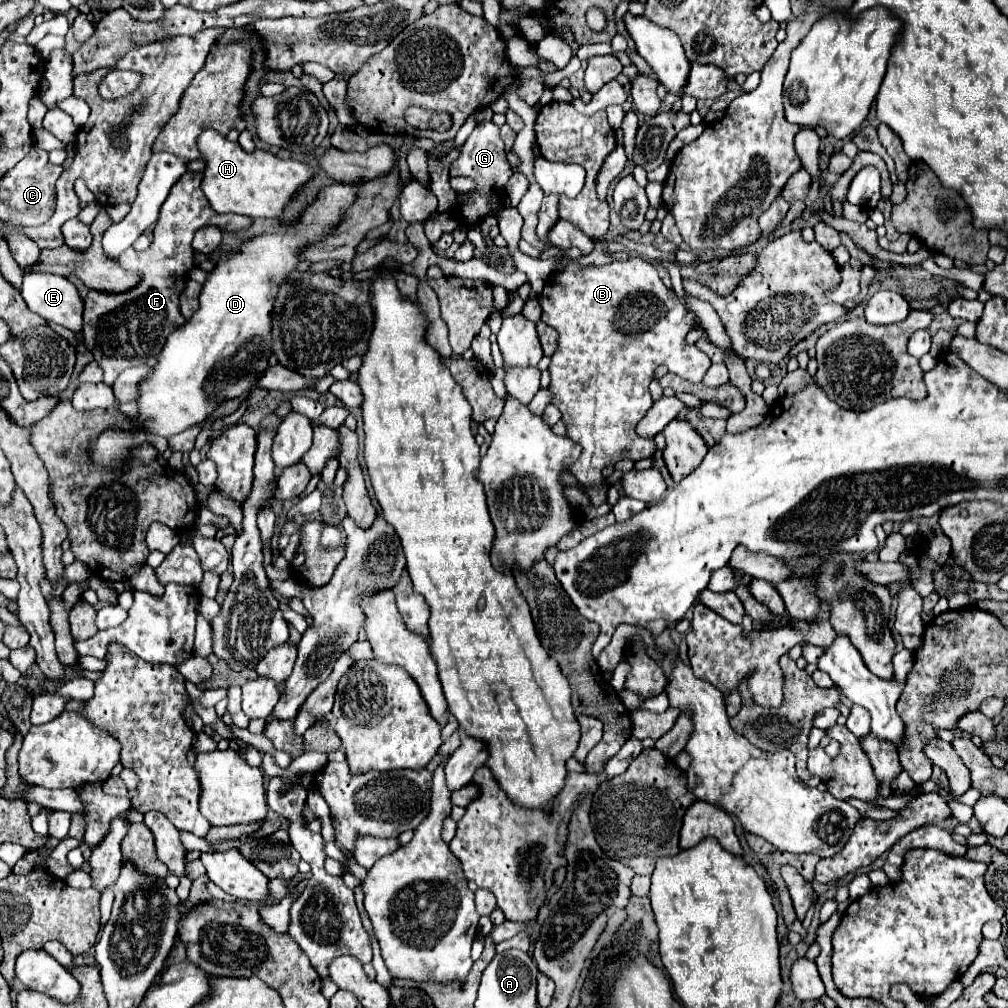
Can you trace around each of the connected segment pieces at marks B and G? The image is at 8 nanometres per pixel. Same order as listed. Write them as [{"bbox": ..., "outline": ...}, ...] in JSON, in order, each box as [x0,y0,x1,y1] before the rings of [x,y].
[{"bbox":[539,257,711,505],"outline":[[[641,257],[589,267],[571,261],[563,267],[563,271],[551,275],[549,291],[541,291],[539,305],[543,309],[541,321],[555,327],[559,333],[559,345],[549,365],[549,389],[553,391],[553,405],[557,405],[563,413],[561,421],[567,425],[567,435],[583,447],[581,457],[575,465],[571,465],[569,471],[581,485],[587,487],[591,503],[599,505],[605,501],[607,493],[601,475],[607,465],[615,465],[621,459],[639,461],[653,457],[657,451],[655,439],[637,435],[637,423],[653,405],[649,383],[653,381],[655,369],[659,365],[667,365],[671,373],[681,373],[683,379],[701,381],[705,371],[711,367],[711,361],[695,344],[685,342],[685,335],[693,327],[693,313],[679,303],[673,289],[663,285],[657,269]]]},{"bbox":[449,121,513,225],"outline":[[[493,121],[477,123],[469,139],[465,141],[461,155],[453,161],[449,177],[471,177],[475,181],[475,191],[469,191],[469,199],[457,207],[457,215],[465,225],[479,225],[491,211],[497,211],[505,203],[505,185],[513,175],[511,165],[505,159],[505,143],[499,135],[499,127]]]}]

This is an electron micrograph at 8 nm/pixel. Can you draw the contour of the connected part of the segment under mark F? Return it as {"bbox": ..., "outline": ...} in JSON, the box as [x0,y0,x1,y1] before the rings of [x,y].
{"bbox":[81,172,251,385],"outline":[[[202,172],[185,173],[171,188],[169,197],[161,207],[151,247],[141,253],[129,247],[117,259],[117,263],[127,271],[137,271],[141,275],[139,283],[123,293],[89,291],[89,295],[85,297],[83,331],[81,331],[83,343],[93,353],[95,361],[101,365],[105,385],[113,385],[123,369],[143,365],[151,357],[157,357],[169,333],[173,333],[179,325],[185,323],[185,319],[179,313],[177,299],[187,283],[187,271],[195,267],[193,247],[191,247],[193,233],[205,225],[215,225],[227,231],[237,231],[251,225],[249,217],[231,215],[231,213],[221,215],[213,211],[201,190],[202,178]]]}

